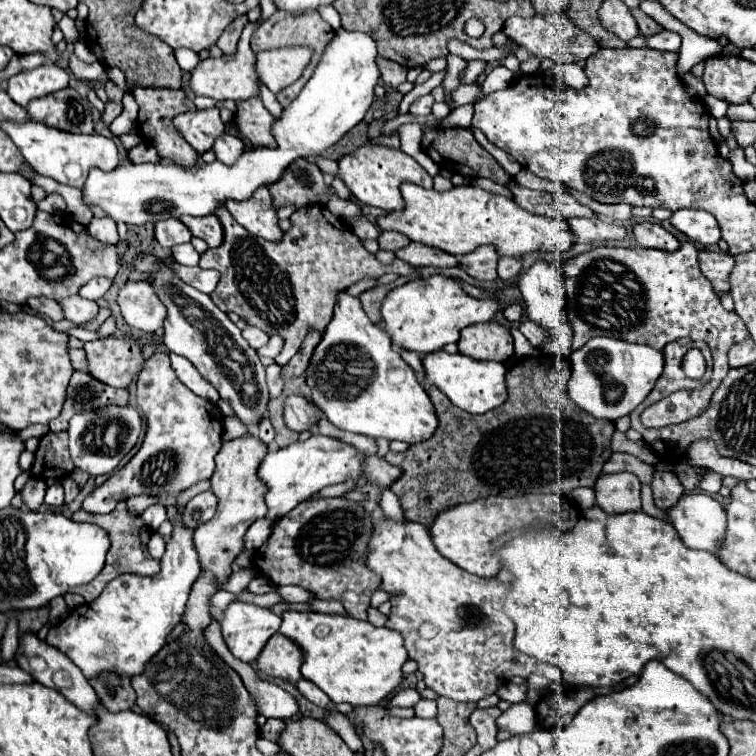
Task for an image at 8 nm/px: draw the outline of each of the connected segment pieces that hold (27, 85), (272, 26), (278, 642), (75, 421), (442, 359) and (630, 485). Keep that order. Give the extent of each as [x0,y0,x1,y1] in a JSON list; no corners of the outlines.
[[7,63,71,107],[251,9,335,107],[257,633,303,681],[69,405,143,475],[423,351,507,413],[595,473,641,515]]

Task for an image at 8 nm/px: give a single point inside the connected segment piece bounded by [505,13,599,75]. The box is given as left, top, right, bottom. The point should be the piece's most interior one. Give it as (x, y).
(554, 37)

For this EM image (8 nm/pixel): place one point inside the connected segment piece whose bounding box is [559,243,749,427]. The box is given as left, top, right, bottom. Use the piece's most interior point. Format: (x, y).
(652, 297)

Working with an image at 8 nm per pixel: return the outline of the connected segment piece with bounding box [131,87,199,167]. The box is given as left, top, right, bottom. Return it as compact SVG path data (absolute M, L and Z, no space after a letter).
M135 87L131 91L137 99L139 105L139 131L143 135L143 139L147 143L151 143L161 159L169 159L181 167L193 167L197 165L199 155L193 151L193 147L183 139L183 135L177 131L177 127L173 125L173 117L187 113L187 111L195 111L195 103L191 99L187 99L187 95L183 91L169 91L169 89L143 89L143 87Z

